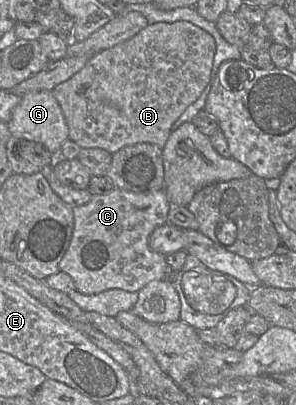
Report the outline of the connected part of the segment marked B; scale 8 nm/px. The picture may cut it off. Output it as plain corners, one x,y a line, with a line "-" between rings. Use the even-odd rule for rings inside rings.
187,21
149,24
129,40
99,52
91,57
86,62
84,67
75,73
71,78
57,85
52,90
53,96
60,106
68,126
68,138
75,142
80,148
101,148
110,154
114,154
125,146
138,143
155,144
162,149
168,140
171,133
171,127
175,121
181,116
188,106
200,97
203,90
207,86
211,77
215,53
216,44
213,37
203,29

